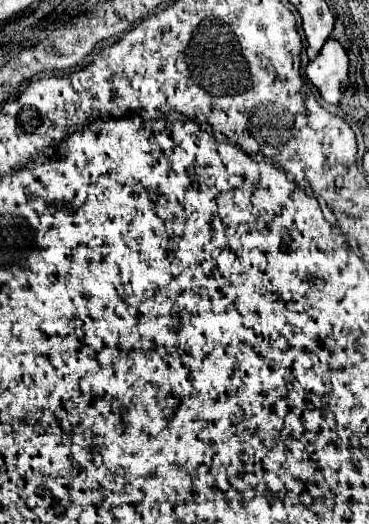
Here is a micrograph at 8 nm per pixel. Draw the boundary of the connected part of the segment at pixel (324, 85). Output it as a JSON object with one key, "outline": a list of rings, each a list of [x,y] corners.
{"outline":[[[327,39],[319,55],[313,61],[309,61],[305,75],[319,89],[321,97],[327,103],[335,105],[347,89],[347,71],[349,57],[343,45],[335,39]]]}

